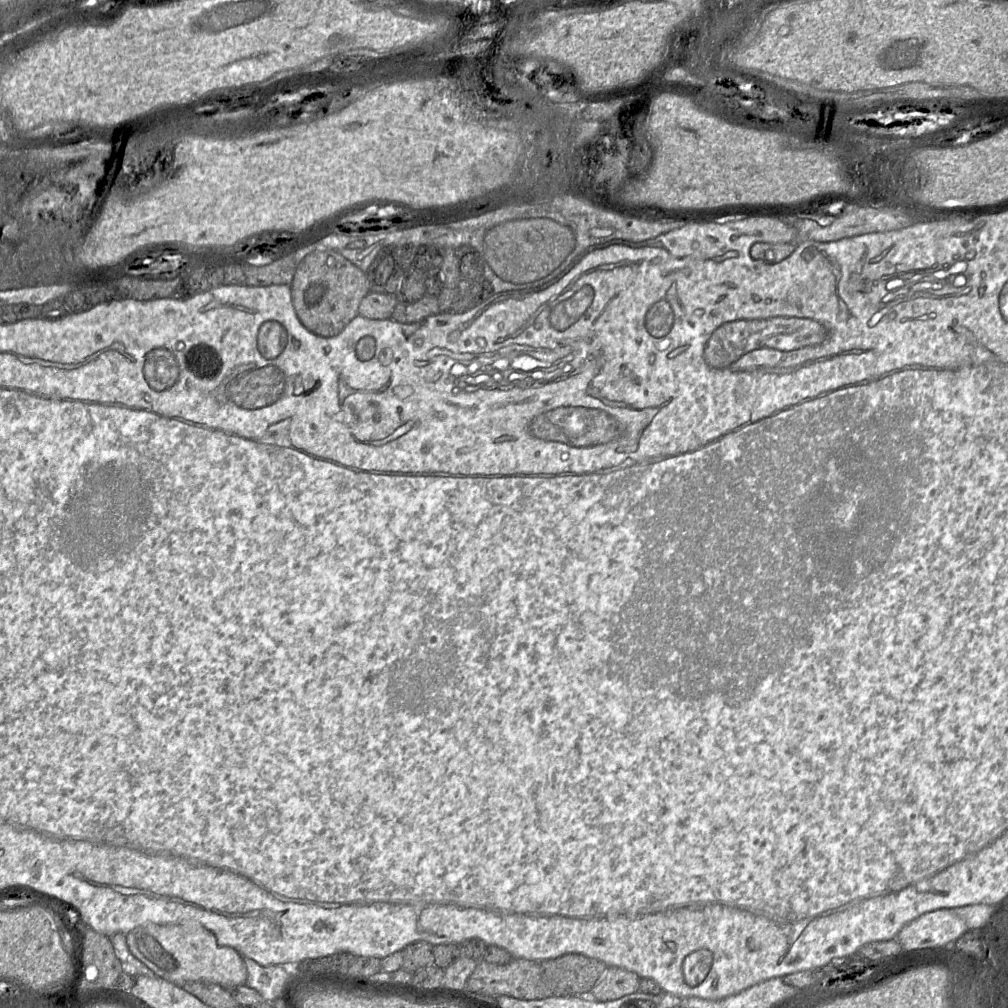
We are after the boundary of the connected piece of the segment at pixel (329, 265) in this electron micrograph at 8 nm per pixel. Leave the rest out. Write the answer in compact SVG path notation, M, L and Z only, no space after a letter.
M316 250L297 265L290 285L295 313L313 334L333 337L359 315L359 305L370 292L366 272L335 250Z

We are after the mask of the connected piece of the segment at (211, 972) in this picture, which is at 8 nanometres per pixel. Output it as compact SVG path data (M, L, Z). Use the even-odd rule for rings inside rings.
M198 922L158 925L145 923L125 935L132 955L157 977L176 985L203 981L223 988L245 985L247 970L243 956L229 946L220 945L216 937Z

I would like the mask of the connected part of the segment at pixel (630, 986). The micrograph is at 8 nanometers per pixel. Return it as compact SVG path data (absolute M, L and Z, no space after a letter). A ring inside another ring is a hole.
M608 967L590 990L589 996L597 1001L612 1001L638 991L640 977L631 971Z

